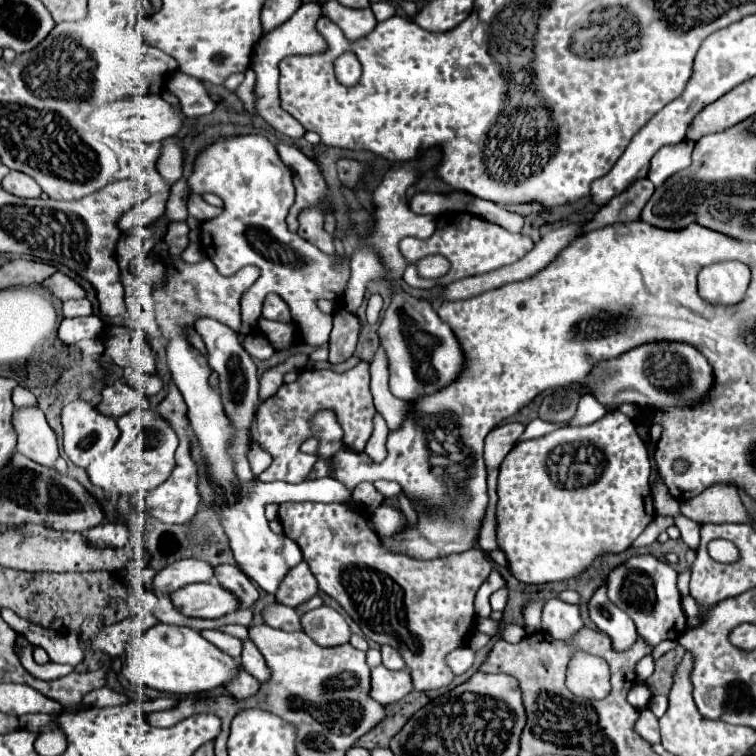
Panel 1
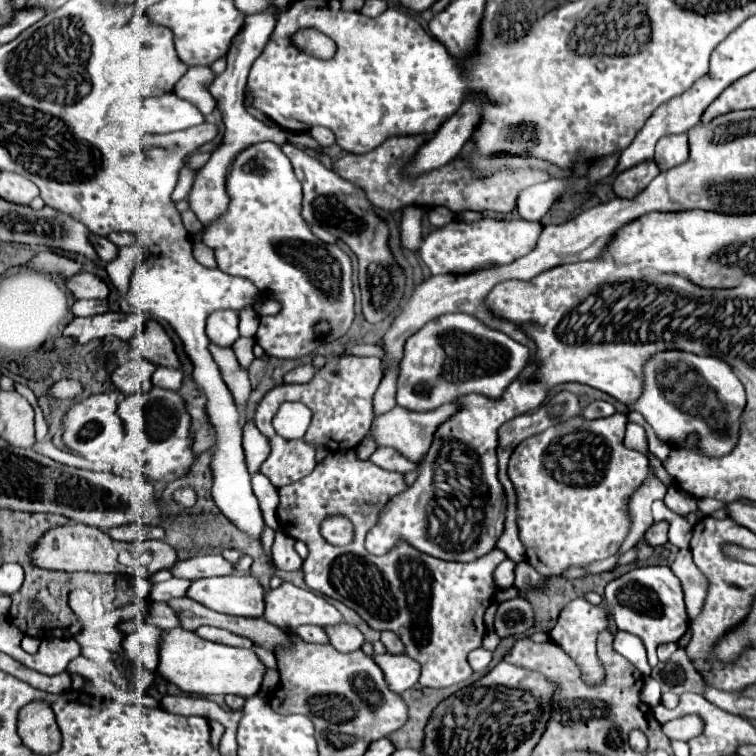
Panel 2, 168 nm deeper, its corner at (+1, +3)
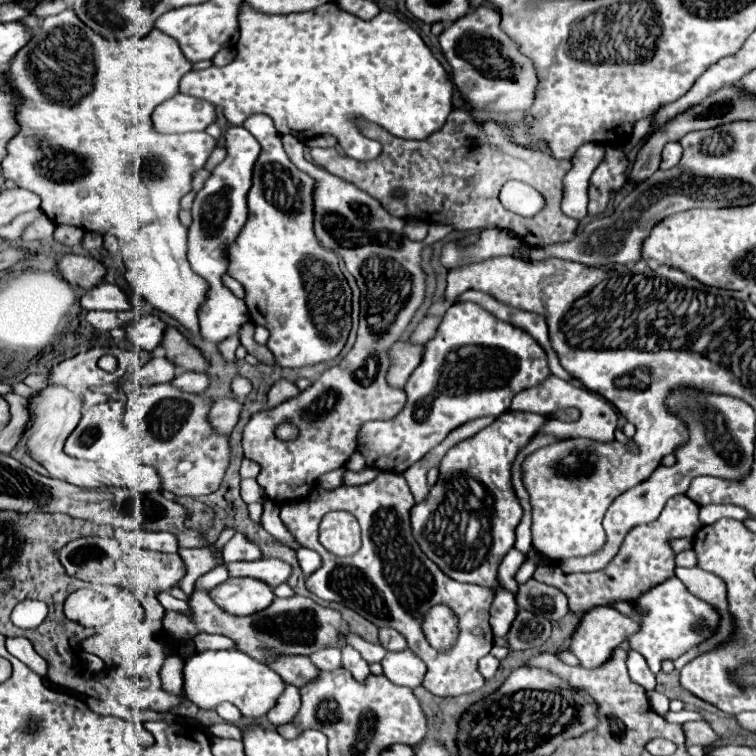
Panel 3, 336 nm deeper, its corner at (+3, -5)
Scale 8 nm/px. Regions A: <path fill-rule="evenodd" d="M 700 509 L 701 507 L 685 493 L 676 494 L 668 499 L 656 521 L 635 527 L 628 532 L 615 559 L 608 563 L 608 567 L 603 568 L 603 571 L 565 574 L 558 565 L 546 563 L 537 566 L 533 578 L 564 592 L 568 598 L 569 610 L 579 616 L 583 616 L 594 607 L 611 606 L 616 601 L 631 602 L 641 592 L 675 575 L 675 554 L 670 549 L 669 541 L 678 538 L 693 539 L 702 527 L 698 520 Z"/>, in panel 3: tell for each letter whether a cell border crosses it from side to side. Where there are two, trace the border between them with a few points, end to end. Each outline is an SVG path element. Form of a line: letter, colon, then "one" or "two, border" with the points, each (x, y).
A: one

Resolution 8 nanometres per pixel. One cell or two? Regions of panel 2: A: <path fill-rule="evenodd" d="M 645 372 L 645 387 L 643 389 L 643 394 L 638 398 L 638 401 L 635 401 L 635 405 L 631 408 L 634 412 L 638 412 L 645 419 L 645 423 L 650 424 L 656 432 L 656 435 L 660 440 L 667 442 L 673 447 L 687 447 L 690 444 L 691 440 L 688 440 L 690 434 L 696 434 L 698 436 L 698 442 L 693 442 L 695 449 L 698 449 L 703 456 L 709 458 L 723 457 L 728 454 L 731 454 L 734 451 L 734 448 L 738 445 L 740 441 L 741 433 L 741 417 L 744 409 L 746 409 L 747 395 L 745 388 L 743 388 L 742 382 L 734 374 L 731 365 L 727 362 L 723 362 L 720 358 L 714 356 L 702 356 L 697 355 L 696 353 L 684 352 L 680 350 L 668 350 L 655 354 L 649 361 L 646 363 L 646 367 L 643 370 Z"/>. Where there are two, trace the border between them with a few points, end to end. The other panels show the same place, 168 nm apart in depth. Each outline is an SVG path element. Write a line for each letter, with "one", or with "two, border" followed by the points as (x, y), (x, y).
A: one

